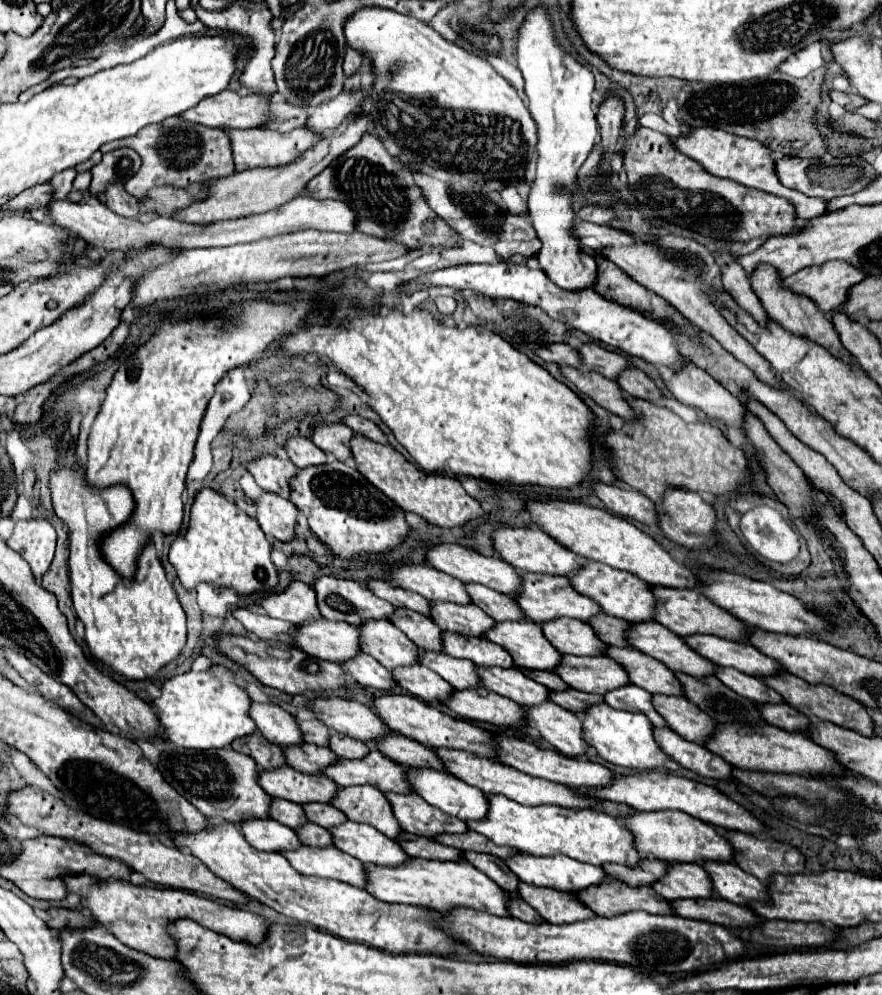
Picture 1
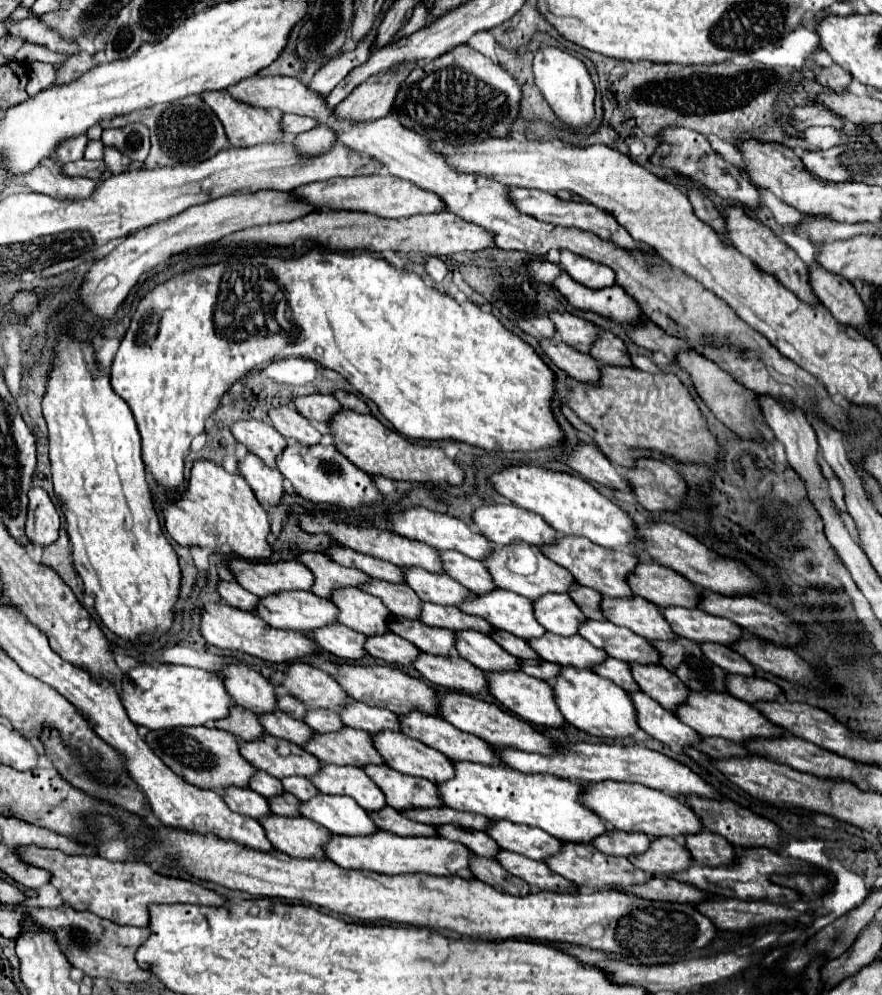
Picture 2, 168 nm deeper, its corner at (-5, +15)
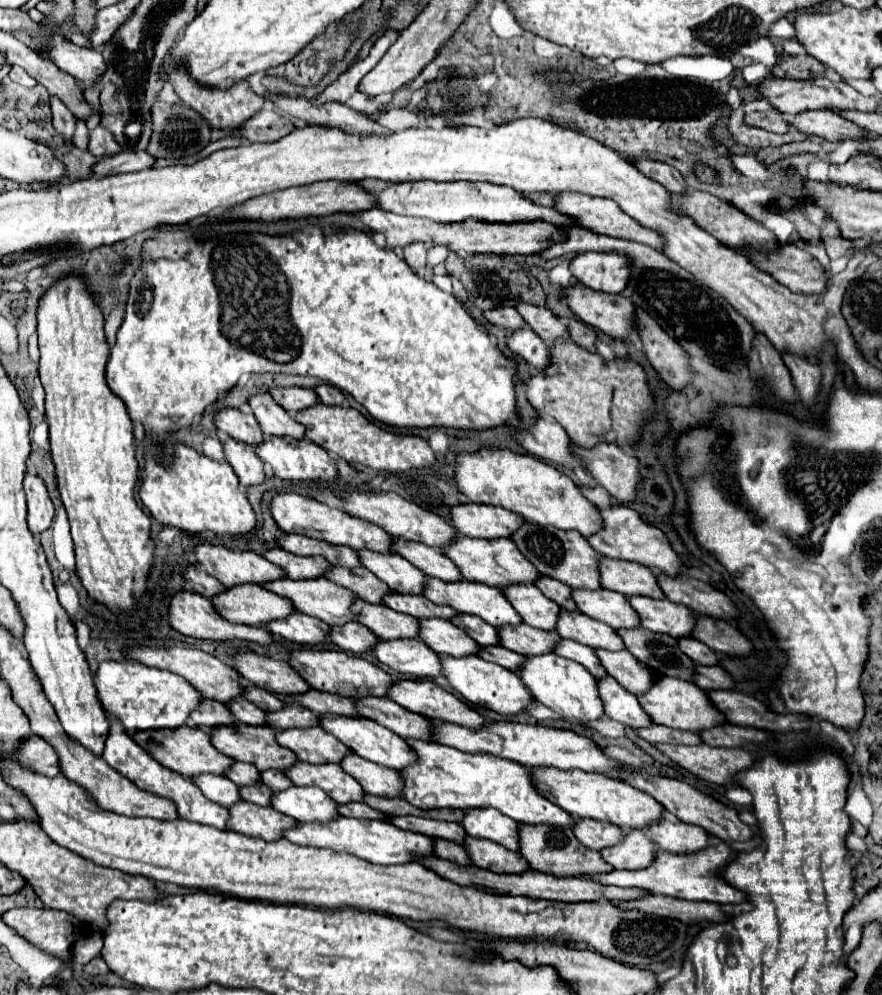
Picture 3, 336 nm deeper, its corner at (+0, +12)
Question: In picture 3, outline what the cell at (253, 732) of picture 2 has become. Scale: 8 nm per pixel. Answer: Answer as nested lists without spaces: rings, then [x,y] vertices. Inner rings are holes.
[[[204,700],[200,712],[192,712],[190,720],[200,728],[210,728],[210,730],[218,728],[218,726],[232,726],[236,722],[236,718],[228,710],[228,706],[214,702],[214,700]]]

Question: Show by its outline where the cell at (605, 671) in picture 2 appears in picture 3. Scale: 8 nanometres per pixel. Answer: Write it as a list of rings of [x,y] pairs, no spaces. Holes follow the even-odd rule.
[[[562,640],[560,646],[556,646],[556,654],[558,656],[564,656],[564,658],[570,658],[570,660],[574,660],[578,664],[582,664],[598,680],[602,680],[602,678],[608,676],[606,668],[600,664],[600,658],[596,656],[596,650],[592,650],[588,646],[582,646],[582,644],[574,642],[574,640]]]

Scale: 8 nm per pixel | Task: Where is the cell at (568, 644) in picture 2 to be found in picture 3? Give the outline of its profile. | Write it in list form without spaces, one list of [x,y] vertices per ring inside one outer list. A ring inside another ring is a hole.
[[[520,624],[520,628],[504,628],[504,632],[500,632],[502,646],[522,656],[542,656],[554,652],[560,640],[562,638],[556,630],[544,632],[528,624]]]

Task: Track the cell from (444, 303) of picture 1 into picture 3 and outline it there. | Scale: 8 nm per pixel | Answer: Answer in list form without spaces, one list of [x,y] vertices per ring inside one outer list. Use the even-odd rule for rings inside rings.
[[[412,244],[412,246],[404,248],[404,256],[406,256],[406,264],[412,270],[418,270],[418,268],[426,266],[426,248],[424,248],[424,244]]]

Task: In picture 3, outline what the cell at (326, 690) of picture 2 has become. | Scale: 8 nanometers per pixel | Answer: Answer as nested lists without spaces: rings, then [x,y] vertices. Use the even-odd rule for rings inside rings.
[[[240,652],[232,658],[232,666],[236,666],[238,672],[258,688],[264,688],[278,696],[300,696],[310,690],[310,684],[304,682],[304,678],[300,678],[288,662],[282,660],[254,652]]]

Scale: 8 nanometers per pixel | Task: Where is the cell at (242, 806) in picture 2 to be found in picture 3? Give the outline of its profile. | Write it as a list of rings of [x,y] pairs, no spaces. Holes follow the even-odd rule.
[[[204,774],[204,776],[196,776],[196,780],[192,780],[194,784],[198,784],[198,788],[204,792],[204,796],[224,808],[234,806],[236,802],[240,802],[240,788],[236,784],[232,784],[232,780],[228,780],[226,776],[212,776],[212,774]]]

